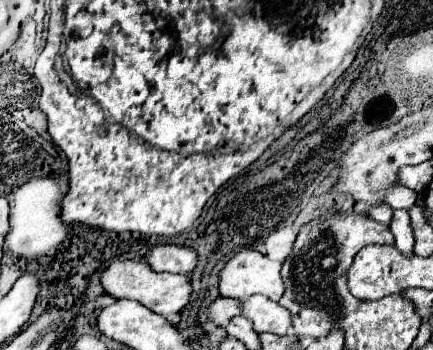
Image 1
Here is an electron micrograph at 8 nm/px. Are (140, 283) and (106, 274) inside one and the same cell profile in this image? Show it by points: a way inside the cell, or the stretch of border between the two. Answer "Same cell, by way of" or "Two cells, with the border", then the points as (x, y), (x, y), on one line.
Same cell, by way of (123, 282)

